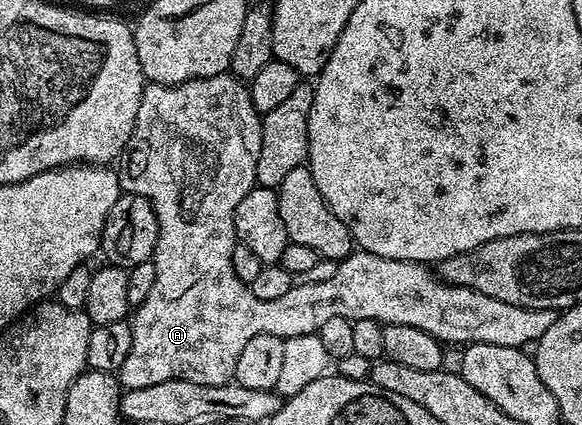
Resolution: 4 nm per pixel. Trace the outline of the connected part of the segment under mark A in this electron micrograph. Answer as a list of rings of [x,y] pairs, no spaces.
[[[217,74],[207,78],[193,78],[179,86],[165,86],[151,82],[143,85],[140,108],[136,112],[136,124],[132,136],[128,140],[124,153],[121,155],[122,167],[117,167],[119,187],[125,193],[144,196],[152,204],[158,221],[158,239],[152,259],[156,268],[156,284],[152,284],[152,292],[148,292],[148,300],[144,300],[142,306],[137,307],[132,314],[132,349],[128,351],[128,360],[124,360],[122,367],[116,371],[116,377],[126,390],[132,388],[148,388],[148,384],[164,384],[164,380],[188,380],[192,384],[208,384],[209,386],[224,386],[233,379],[236,372],[236,360],[240,360],[240,351],[248,345],[252,336],[267,334],[268,336],[280,336],[283,340],[315,333],[324,320],[332,320],[332,316],[344,316],[348,319],[363,318],[364,320],[376,320],[385,325],[412,324],[412,328],[420,328],[428,332],[433,338],[443,344],[449,342],[483,342],[484,344],[500,344],[501,346],[522,347],[528,344],[528,340],[538,340],[552,328],[554,321],[558,319],[559,311],[537,310],[536,308],[520,308],[516,304],[504,304],[504,300],[496,300],[479,290],[473,290],[467,286],[453,286],[451,282],[443,282],[437,273],[434,274],[429,265],[420,262],[405,262],[404,260],[392,260],[384,256],[376,256],[367,250],[355,249],[347,258],[342,259],[333,267],[334,274],[327,276],[323,282],[310,282],[314,280],[299,281],[285,296],[279,296],[276,300],[256,300],[252,296],[249,285],[236,276],[236,268],[232,268],[232,248],[236,244],[234,236],[234,217],[236,216],[236,204],[248,196],[248,192],[256,185],[256,160],[260,160],[260,136],[262,135],[262,119],[256,112],[256,108],[250,99],[250,87],[241,78],[235,78],[233,74]]]

